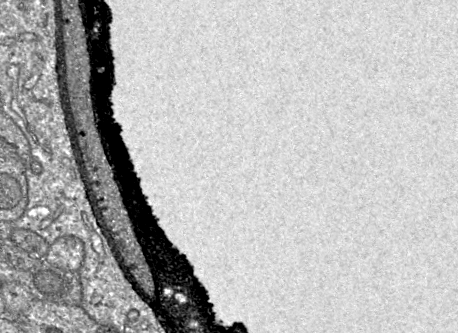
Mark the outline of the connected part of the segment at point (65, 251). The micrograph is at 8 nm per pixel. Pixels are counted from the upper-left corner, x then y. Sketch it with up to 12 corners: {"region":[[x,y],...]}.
{"region":[[62,237],[42,259],[58,268],[78,272],[83,243]]}

